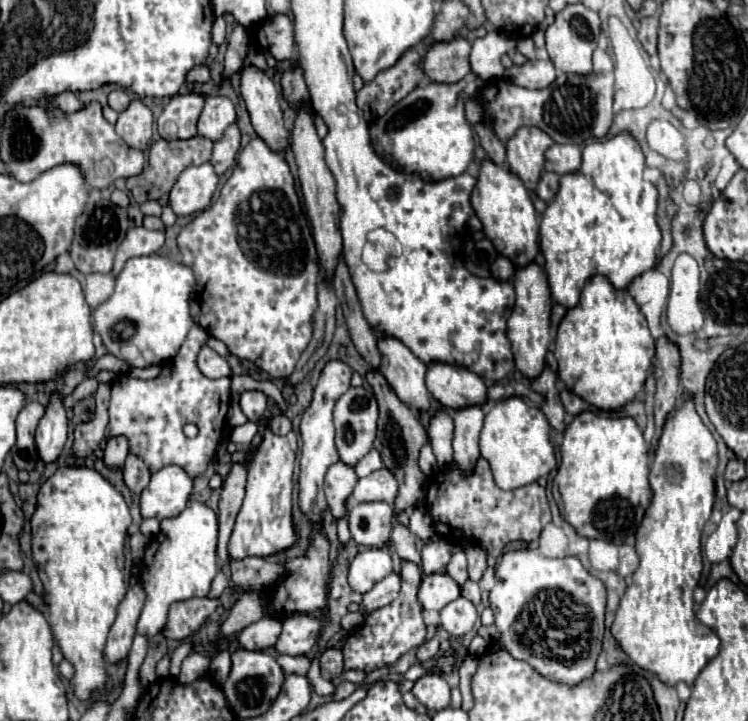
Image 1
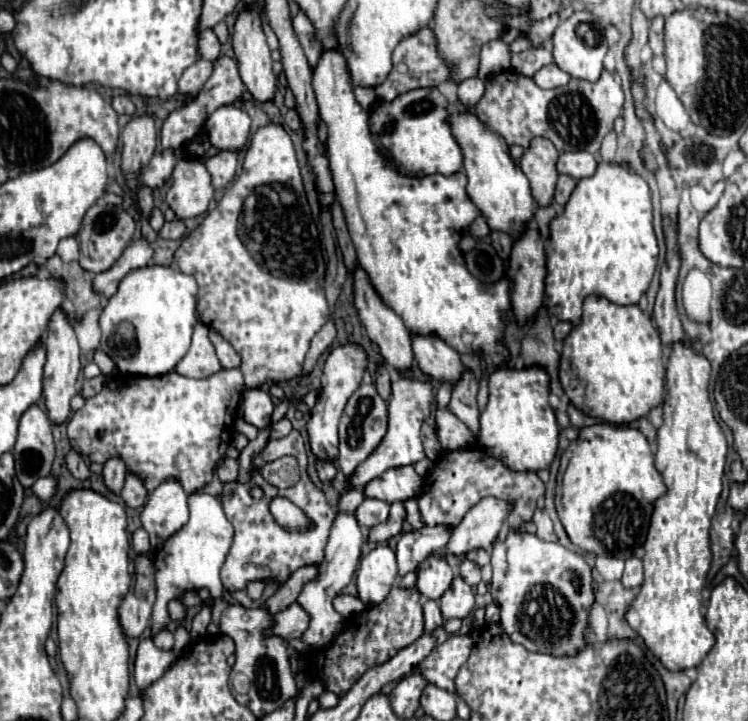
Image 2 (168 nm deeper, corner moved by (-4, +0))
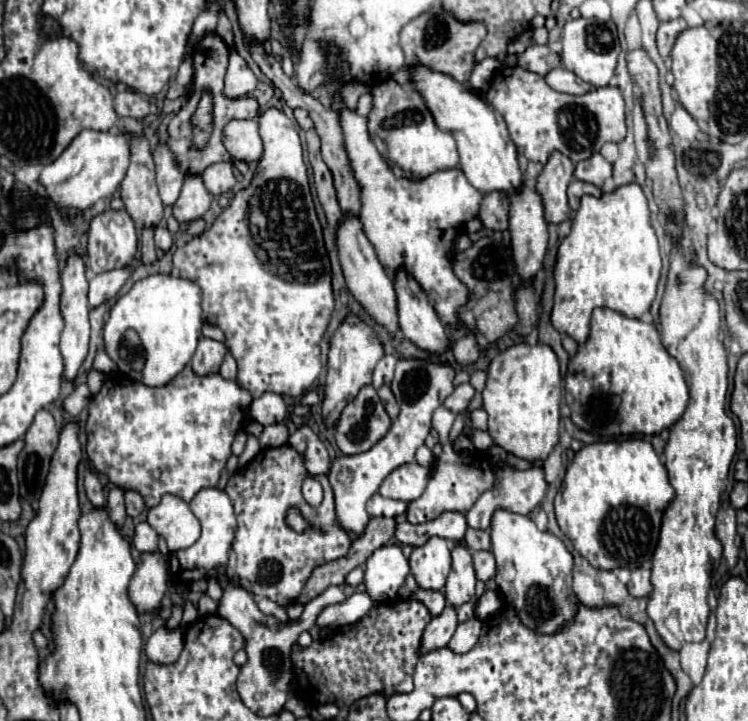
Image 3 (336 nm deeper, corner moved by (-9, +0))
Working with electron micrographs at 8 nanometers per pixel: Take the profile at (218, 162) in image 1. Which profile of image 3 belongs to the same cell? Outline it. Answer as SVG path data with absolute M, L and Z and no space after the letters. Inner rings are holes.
M229 161L215 163L205 169L205 187L209 189L209 193L221 195L221 193L231 191L233 185L235 185L235 173Z

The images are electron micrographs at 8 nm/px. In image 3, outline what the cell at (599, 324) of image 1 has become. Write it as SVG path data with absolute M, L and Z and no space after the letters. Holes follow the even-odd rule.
M597 307L591 317L589 339L579 345L577 353L571 357L565 375L565 403L571 407L571 419L575 425L589 433L597 433L603 439L617 439L635 433L655 435L663 429L669 429L683 415L687 401L689 391L683 379L683 371L663 347L655 325L625 317L623 313L607 307Z

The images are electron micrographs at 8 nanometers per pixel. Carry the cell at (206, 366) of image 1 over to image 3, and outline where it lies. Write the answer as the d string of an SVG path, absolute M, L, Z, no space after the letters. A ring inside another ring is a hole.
M199 339L199 345L195 349L195 355L191 359L191 369L199 375L213 375L219 373L219 365L225 355L225 345L213 339Z

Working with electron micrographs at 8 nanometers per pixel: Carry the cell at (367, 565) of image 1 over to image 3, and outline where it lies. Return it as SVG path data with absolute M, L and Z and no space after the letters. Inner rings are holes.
M387 543L365 563L365 589L375 603L397 599L397 591L409 575L409 563L399 545Z

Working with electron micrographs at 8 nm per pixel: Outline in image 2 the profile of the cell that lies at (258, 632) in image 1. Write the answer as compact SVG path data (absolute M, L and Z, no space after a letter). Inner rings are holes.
M290 605L288 609L284 609L282 613L276 613L276 623L274 627L268 631L268 633L274 633L274 635L280 635L282 639L286 641L292 641L292 639L300 639L302 633L308 629L308 623L310 623L310 617L308 613L298 605Z

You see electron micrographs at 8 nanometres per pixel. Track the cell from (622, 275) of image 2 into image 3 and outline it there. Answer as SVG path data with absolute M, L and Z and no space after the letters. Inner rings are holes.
M627 183L617 187L615 191L601 193L601 197L585 195L571 225L571 233L561 241L557 249L557 261L553 267L555 305L551 311L551 323L559 333L571 335L581 345L589 335L589 319L595 307L609 307L627 317L641 317L655 299L659 275L659 243L655 229L651 227L651 211L643 189L637 183Z

